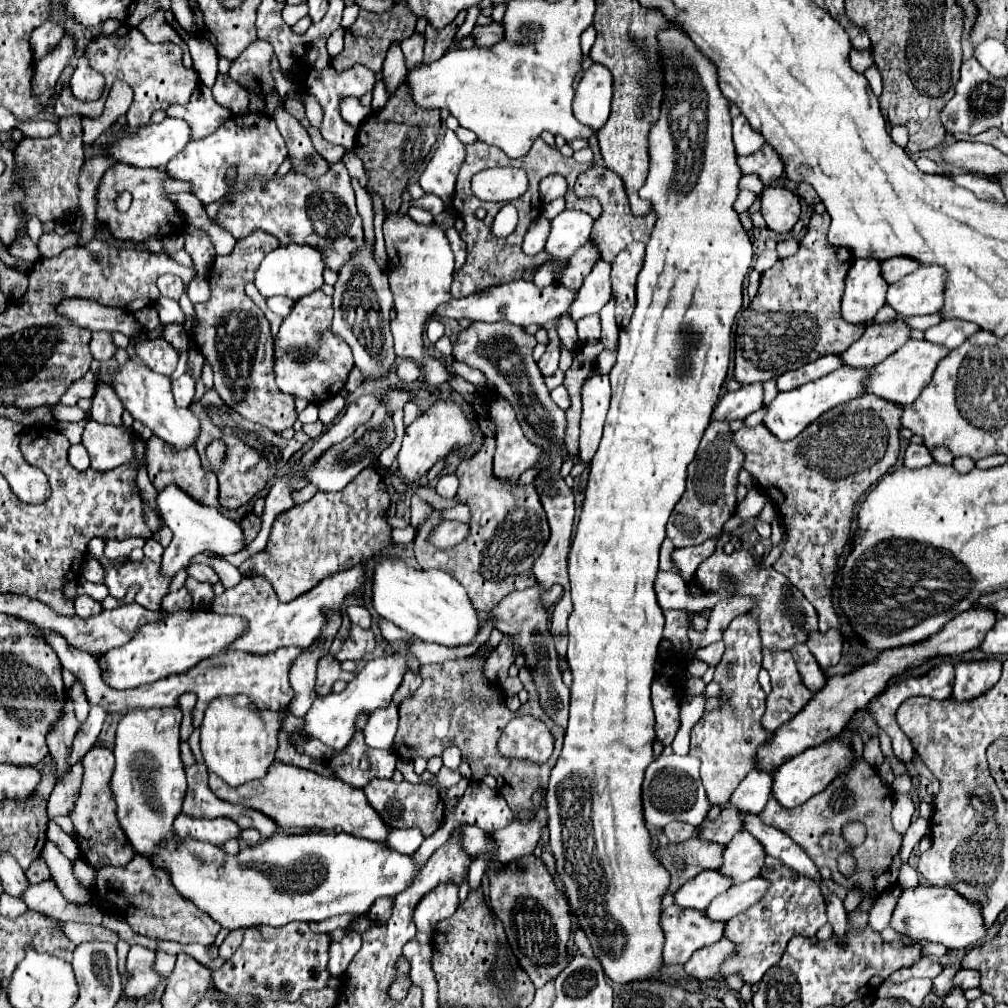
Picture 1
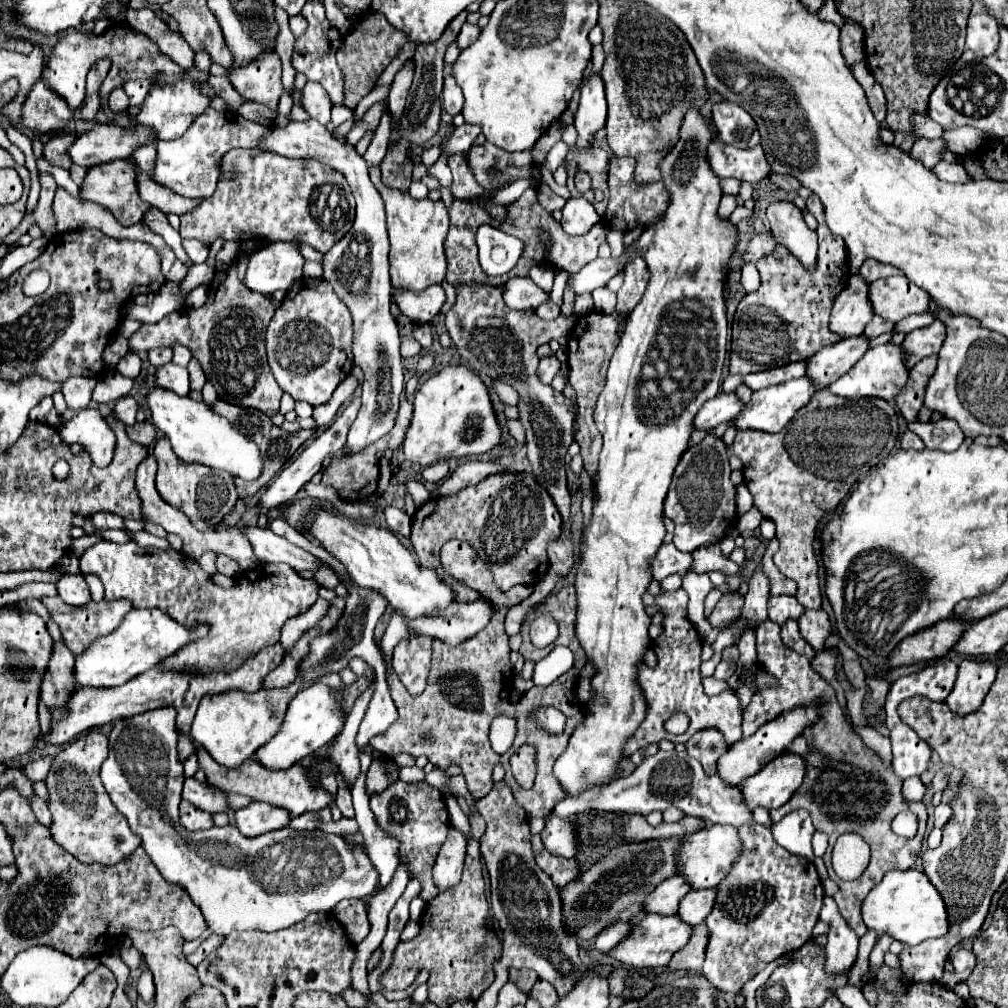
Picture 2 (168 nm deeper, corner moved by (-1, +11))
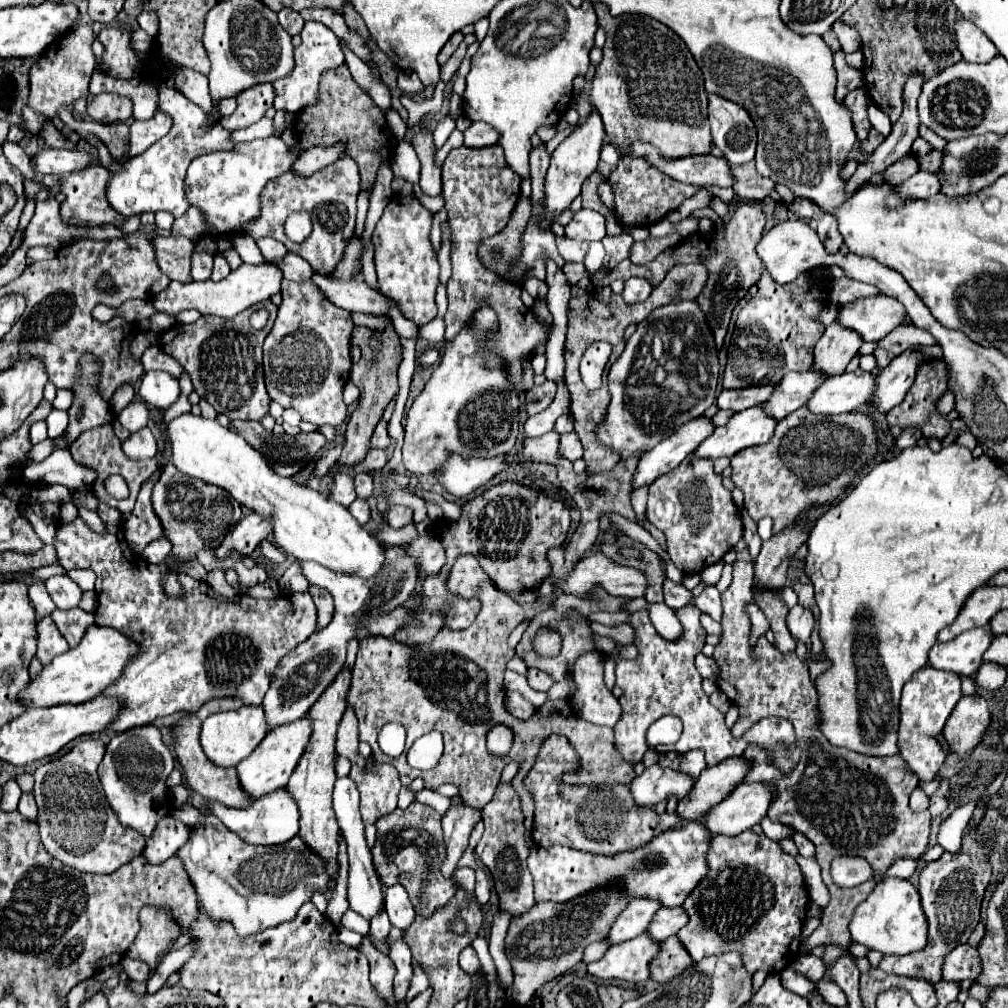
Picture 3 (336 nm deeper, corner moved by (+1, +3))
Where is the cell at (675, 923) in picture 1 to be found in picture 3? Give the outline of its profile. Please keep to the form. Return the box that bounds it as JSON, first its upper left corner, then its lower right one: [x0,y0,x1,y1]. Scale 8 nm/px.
[588,936,658,982]

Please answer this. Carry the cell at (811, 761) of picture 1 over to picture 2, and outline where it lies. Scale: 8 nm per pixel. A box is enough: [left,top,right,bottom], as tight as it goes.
[740,752,806,808]

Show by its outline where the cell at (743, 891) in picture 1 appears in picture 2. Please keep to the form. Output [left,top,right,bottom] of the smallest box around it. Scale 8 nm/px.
[678,888,718,926]

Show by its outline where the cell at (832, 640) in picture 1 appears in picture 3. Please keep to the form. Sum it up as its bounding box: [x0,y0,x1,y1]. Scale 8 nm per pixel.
[786,606,814,644]

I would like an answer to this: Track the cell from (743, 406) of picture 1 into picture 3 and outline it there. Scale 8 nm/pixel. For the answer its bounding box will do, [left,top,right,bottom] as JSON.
[632,418,714,490]

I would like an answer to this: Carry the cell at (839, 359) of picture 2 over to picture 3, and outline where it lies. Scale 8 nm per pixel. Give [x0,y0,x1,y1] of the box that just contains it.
[762,372,822,420]

